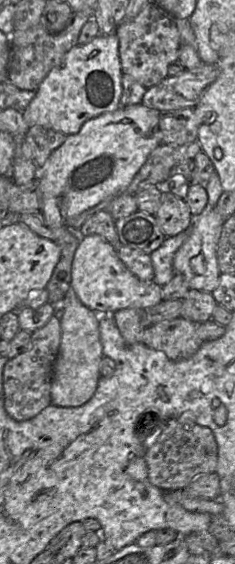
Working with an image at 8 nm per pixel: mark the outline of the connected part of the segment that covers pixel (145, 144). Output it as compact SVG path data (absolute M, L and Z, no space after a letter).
M142 103L121 106L115 111L85 121L77 133L66 135L65 141L53 150L44 165L39 170L36 169L42 194L41 213L47 224L54 228L65 227L69 220L86 209L108 197L121 194L130 185L150 153L161 144L158 131L161 114Z

